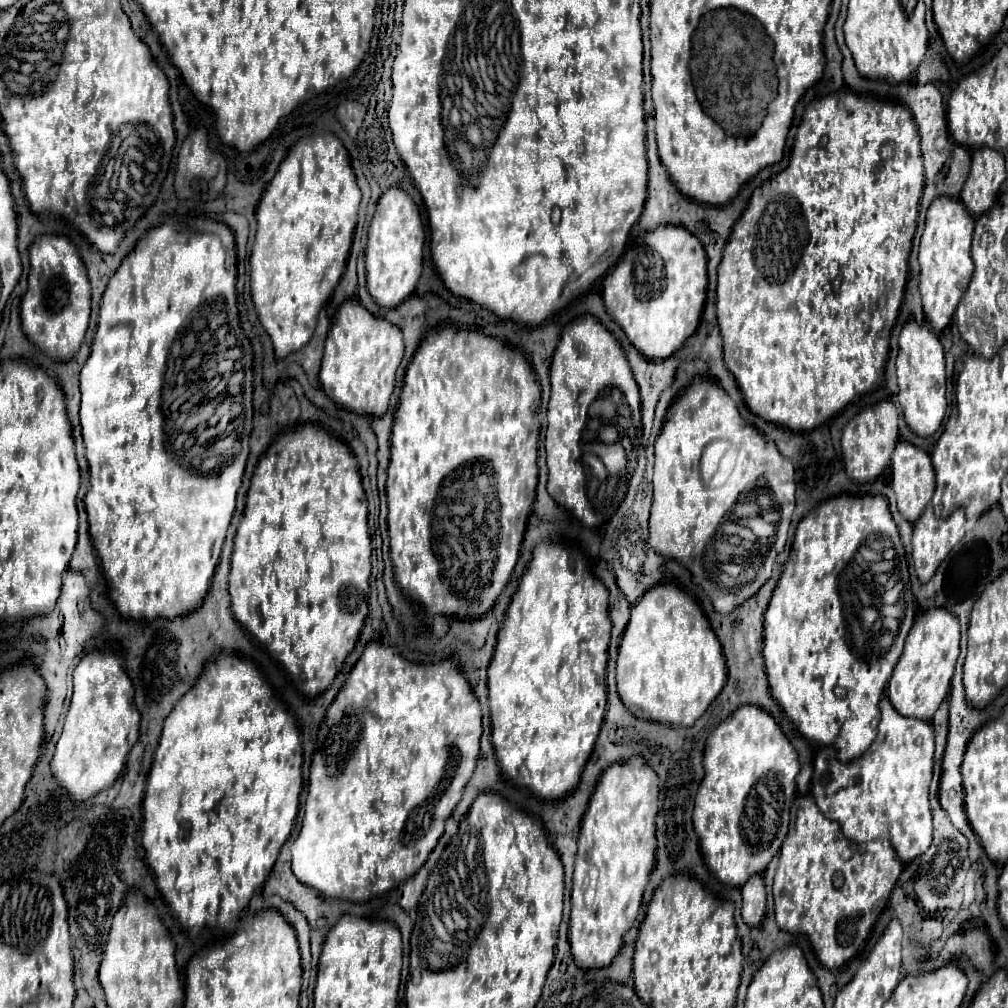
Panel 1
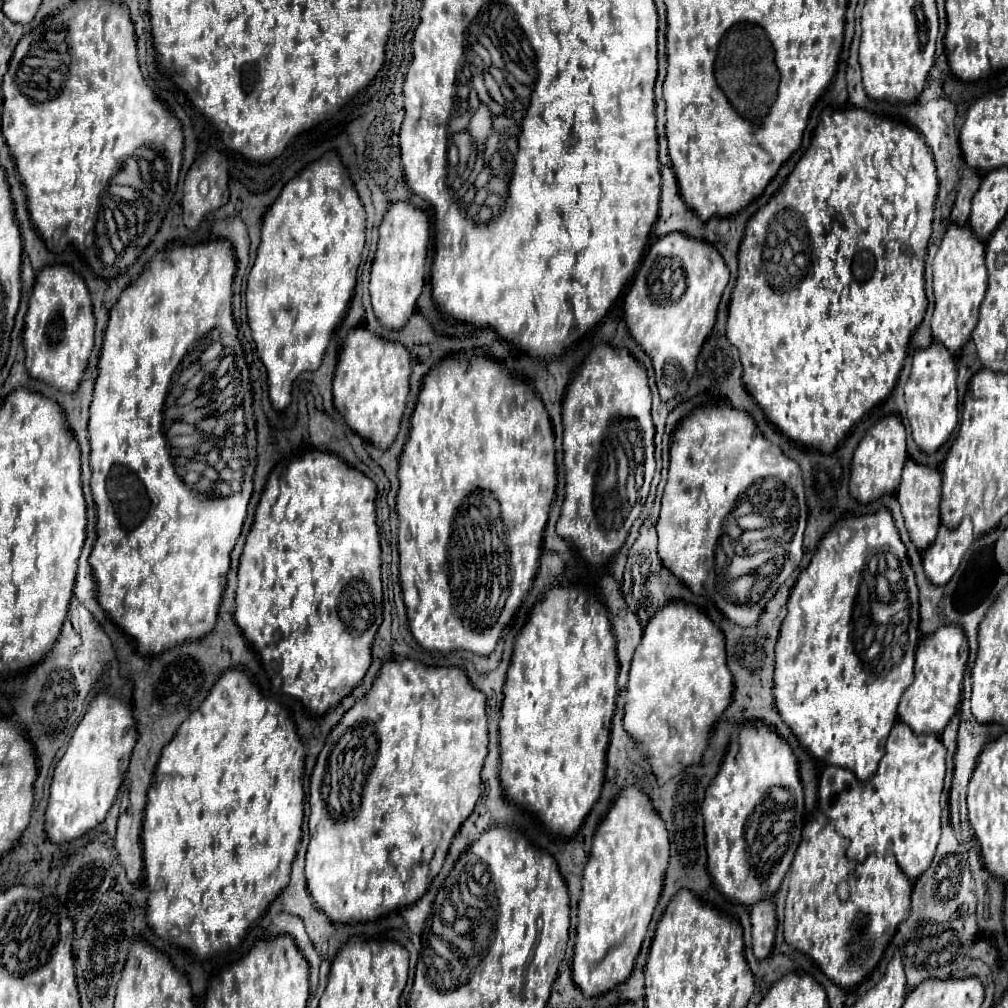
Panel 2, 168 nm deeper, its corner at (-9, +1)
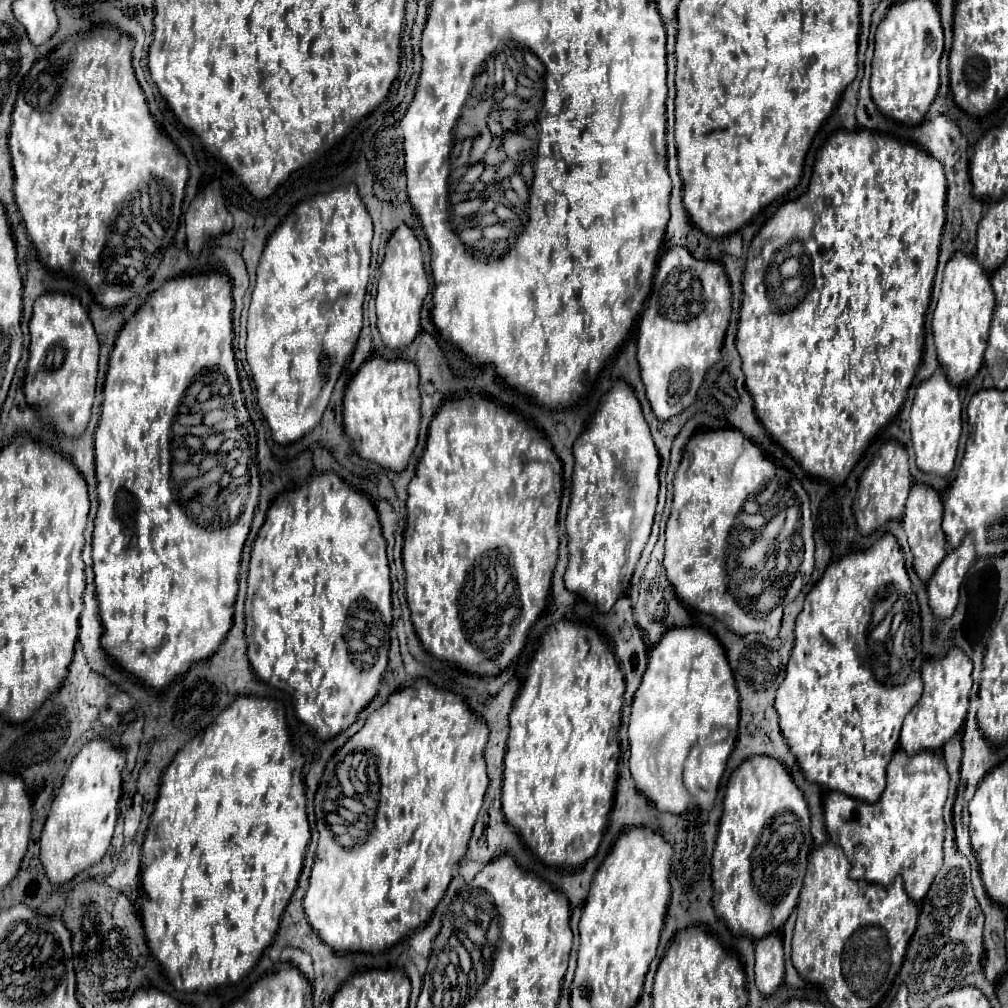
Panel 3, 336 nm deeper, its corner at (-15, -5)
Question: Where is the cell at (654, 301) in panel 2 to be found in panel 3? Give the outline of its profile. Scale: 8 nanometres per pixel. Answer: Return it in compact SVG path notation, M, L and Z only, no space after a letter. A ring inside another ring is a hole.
M672 247L658 263L652 291L646 299L644 311L638 321L638 363L642 371L642 381L646 385L646 397L658 415L658 419L670 419L696 399L698 387L704 381L706 371L720 361L720 347L732 313L732 291L730 281L716 261L696 259L684 247Z

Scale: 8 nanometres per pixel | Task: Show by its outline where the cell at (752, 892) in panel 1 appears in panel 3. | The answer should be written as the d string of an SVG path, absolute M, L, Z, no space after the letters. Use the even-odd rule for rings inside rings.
M768 933L756 941L756 985L764 997L772 995L784 979L782 937Z

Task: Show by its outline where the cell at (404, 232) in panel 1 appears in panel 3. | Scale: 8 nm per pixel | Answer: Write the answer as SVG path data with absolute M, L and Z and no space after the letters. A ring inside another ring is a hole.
M400 225L388 245L386 255L380 265L380 279L378 279L378 295L376 295L376 313L378 313L378 331L382 341L388 349L402 349L408 347L418 331L420 331L420 309L424 297L428 295L428 277L424 271L424 259L420 241L408 225Z

